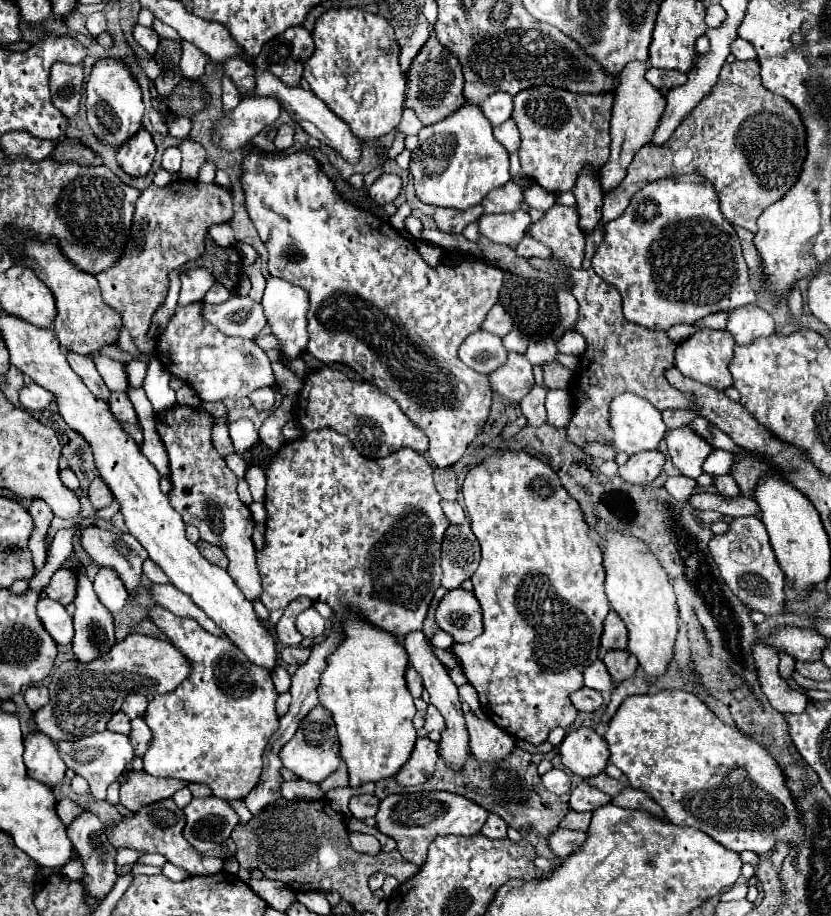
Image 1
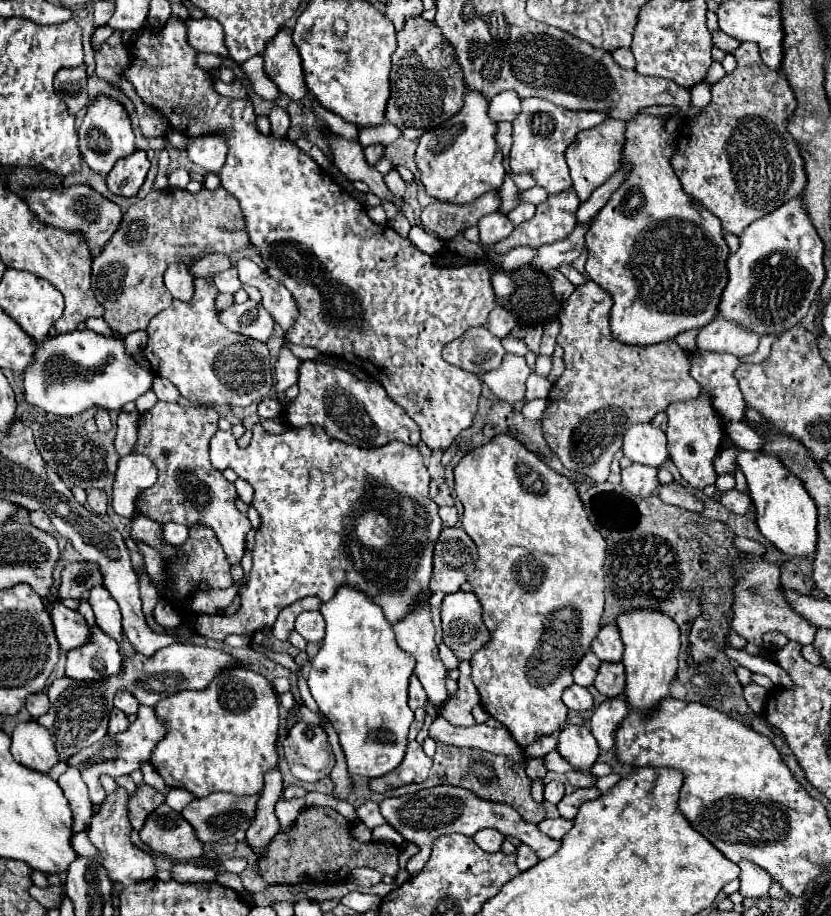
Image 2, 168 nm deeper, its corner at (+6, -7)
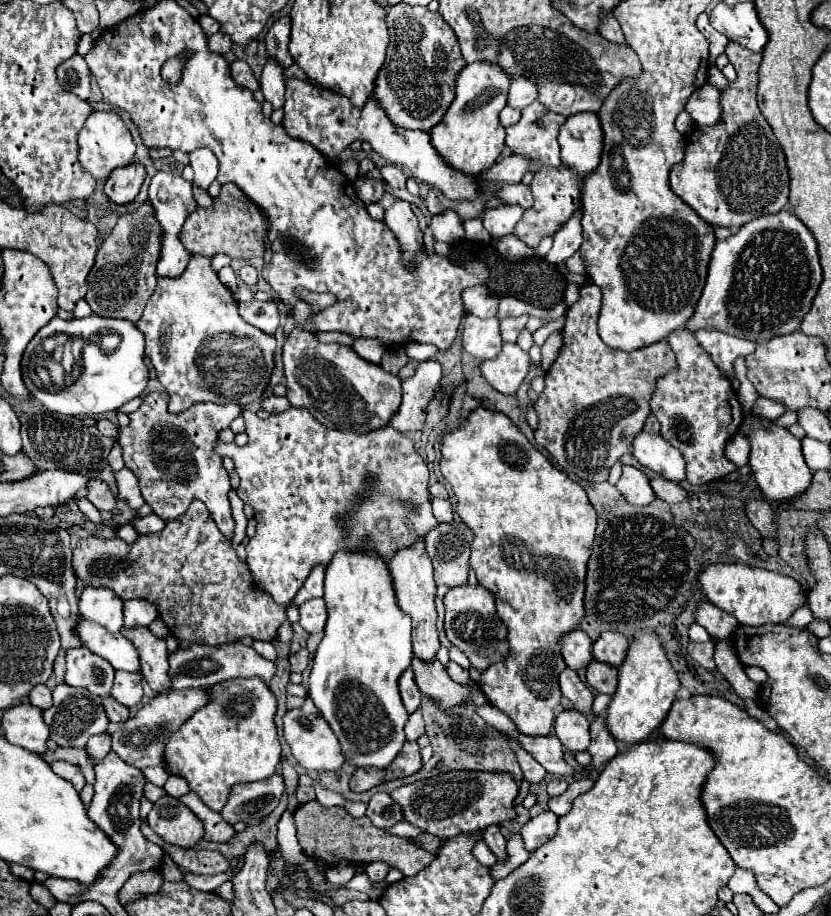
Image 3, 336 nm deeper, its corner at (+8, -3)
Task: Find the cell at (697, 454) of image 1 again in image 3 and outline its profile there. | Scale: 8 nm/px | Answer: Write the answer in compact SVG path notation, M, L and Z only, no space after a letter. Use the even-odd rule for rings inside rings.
M676 329L676 333L666 337L666 341L676 353L678 371L658 379L650 401L652 413L660 419L660 435L684 455L688 483L704 485L736 471L736 465L724 457L724 447L738 433L738 427L744 421L742 407L730 381L714 365L708 353L700 349L692 331Z

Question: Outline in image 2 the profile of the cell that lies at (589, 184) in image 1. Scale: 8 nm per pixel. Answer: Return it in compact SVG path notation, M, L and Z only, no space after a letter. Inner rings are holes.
M606 119L602 125L596 125L592 129L586 129L576 135L576 141L566 149L566 163L570 167L572 177L572 189L578 193L580 201L586 201L590 193L600 187L618 167L620 167L620 153L624 145L624 121Z

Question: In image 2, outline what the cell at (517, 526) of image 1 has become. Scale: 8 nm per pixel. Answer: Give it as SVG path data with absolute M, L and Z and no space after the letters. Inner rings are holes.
M494 435L488 443L468 451L460 459L460 463L454 467L454 489L456 489L458 499L464 505L462 527L478 547L478 563L476 563L476 569L468 575L468 583L472 585L476 597L482 603L484 623L492 633L492 641L488 645L484 645L480 651L476 651L472 661L470 661L472 681L474 681L474 685L476 685L476 689L482 697L482 709L486 713L490 713L494 719L498 719L500 723L504 723L510 729L512 737L522 747L528 747L532 741L536 741L542 735L558 733L558 727L564 725L564 721L568 717L568 709L562 703L562 693L570 683L574 683L572 681L572 669L584 657L584 653L590 649L590 643L600 629L600 619L602 619L602 609L604 609L604 569L602 569L602 565L604 565L604 559L606 559L606 541L590 525L588 515L584 511L584 505L580 501L580 495L578 495L574 483L570 479L566 479L564 475L558 475L556 471L552 471L536 453L528 451L518 439L514 439L510 435Z

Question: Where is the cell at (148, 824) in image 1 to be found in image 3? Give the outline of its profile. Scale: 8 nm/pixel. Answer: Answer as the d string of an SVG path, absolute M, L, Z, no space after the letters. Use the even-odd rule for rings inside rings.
M168 795L154 803L152 811L148 813L148 825L164 841L184 849L194 847L204 835L202 821L178 799Z

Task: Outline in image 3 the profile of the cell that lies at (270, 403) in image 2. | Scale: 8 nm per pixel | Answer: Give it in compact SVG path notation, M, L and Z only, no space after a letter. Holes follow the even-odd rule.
M270 395L262 401L262 409L268 411L268 413L282 413L290 407L288 399L286 397L278 397L278 395Z

